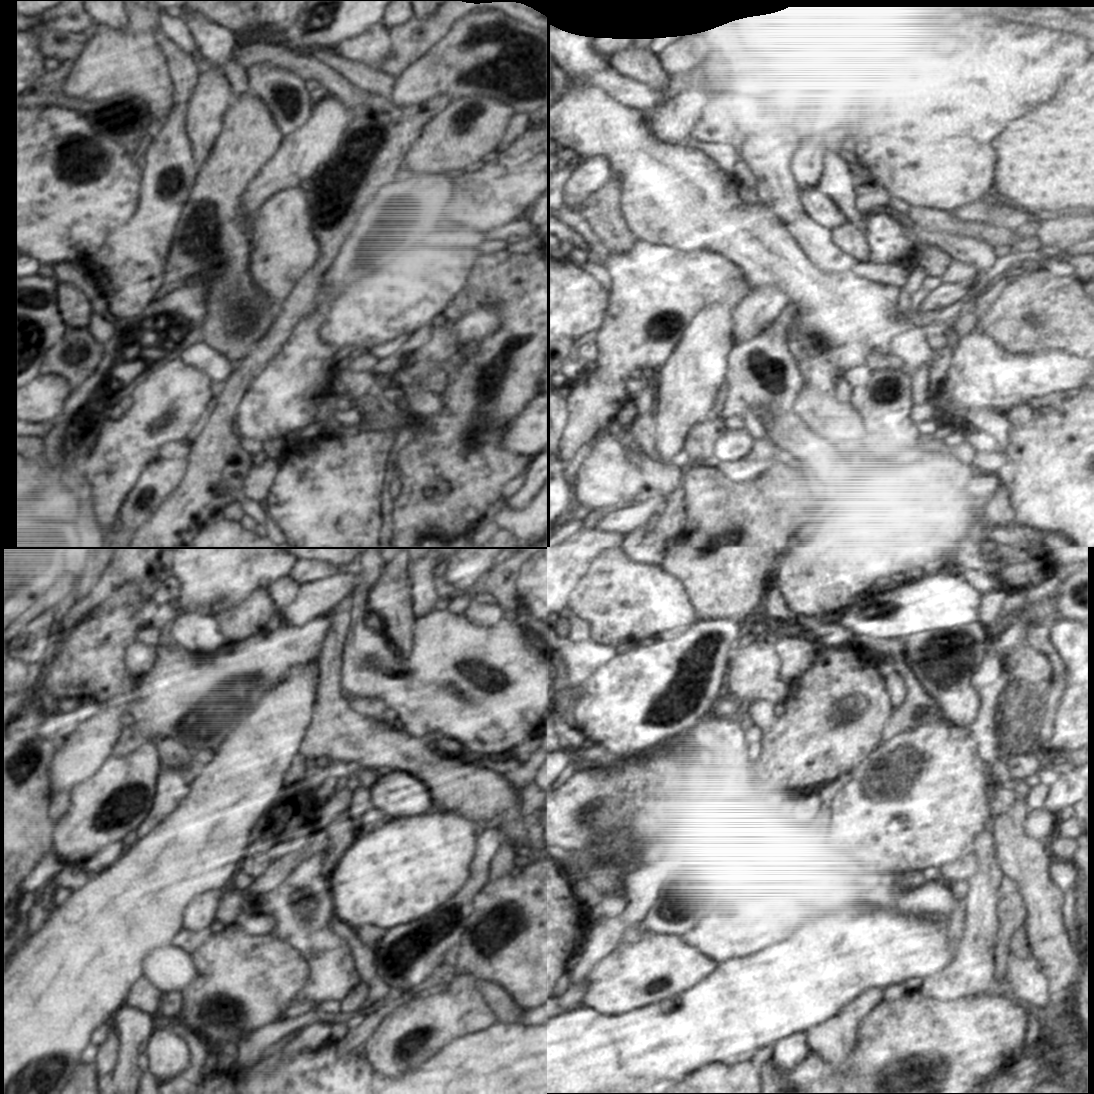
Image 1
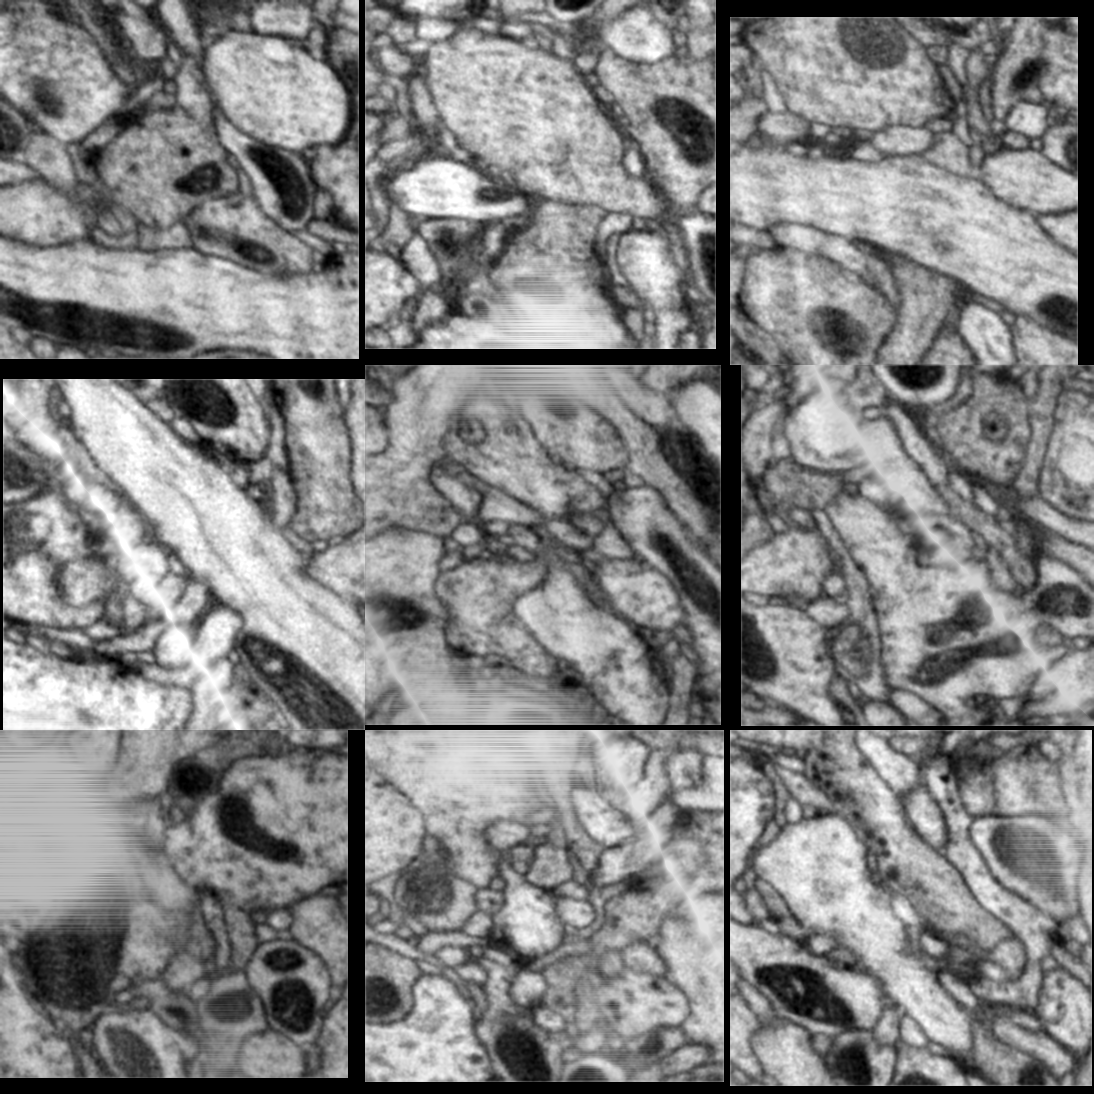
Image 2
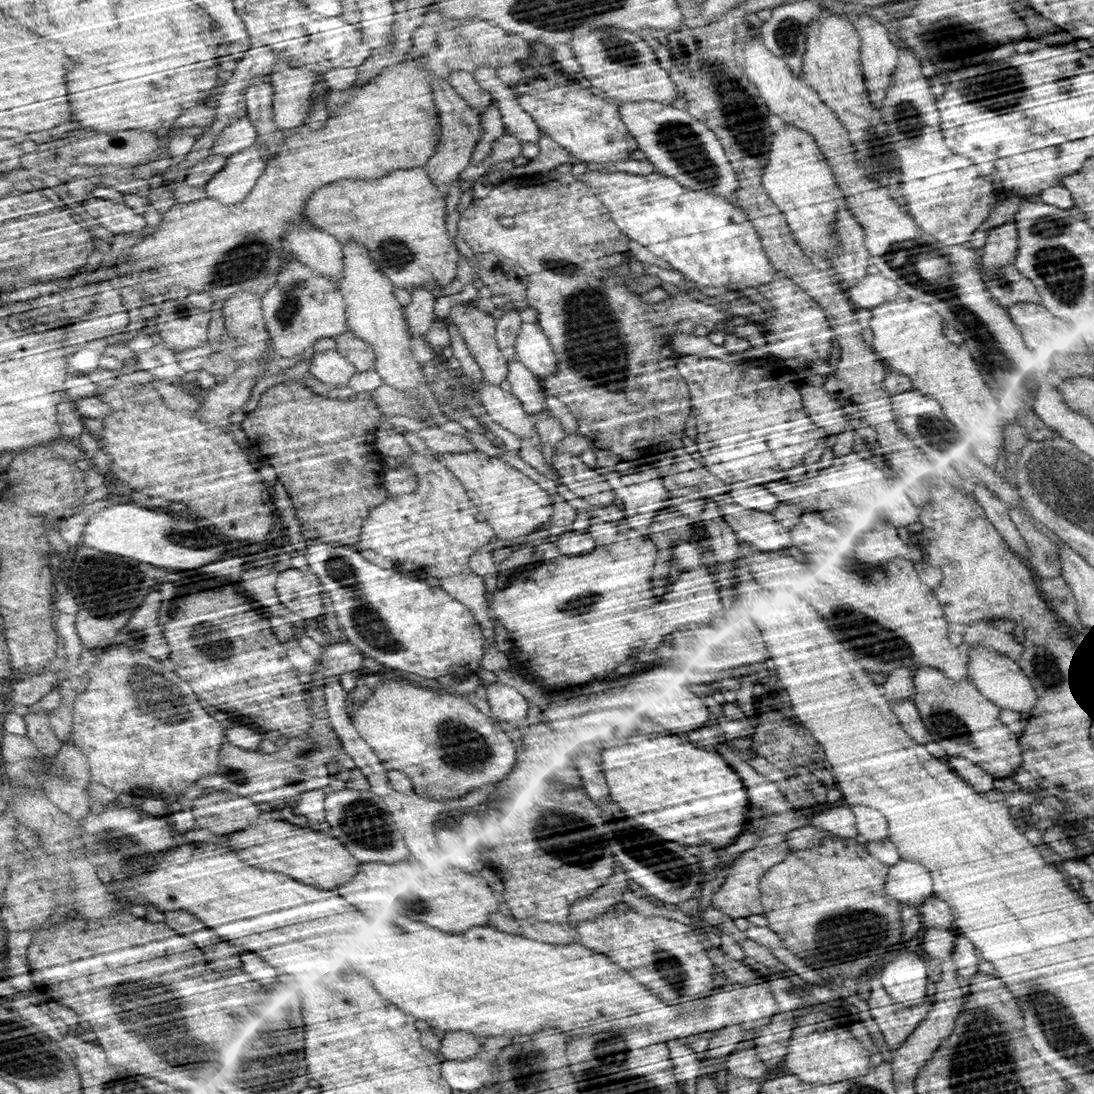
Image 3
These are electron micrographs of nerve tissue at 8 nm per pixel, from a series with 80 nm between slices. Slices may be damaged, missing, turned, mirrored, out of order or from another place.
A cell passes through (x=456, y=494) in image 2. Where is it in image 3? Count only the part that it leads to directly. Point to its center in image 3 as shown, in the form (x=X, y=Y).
(x=464, y=82)

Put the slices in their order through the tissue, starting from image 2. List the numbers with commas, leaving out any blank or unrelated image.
2, 1, 3

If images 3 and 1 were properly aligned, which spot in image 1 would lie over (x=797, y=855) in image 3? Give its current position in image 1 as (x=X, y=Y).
(x=277, y=938)

